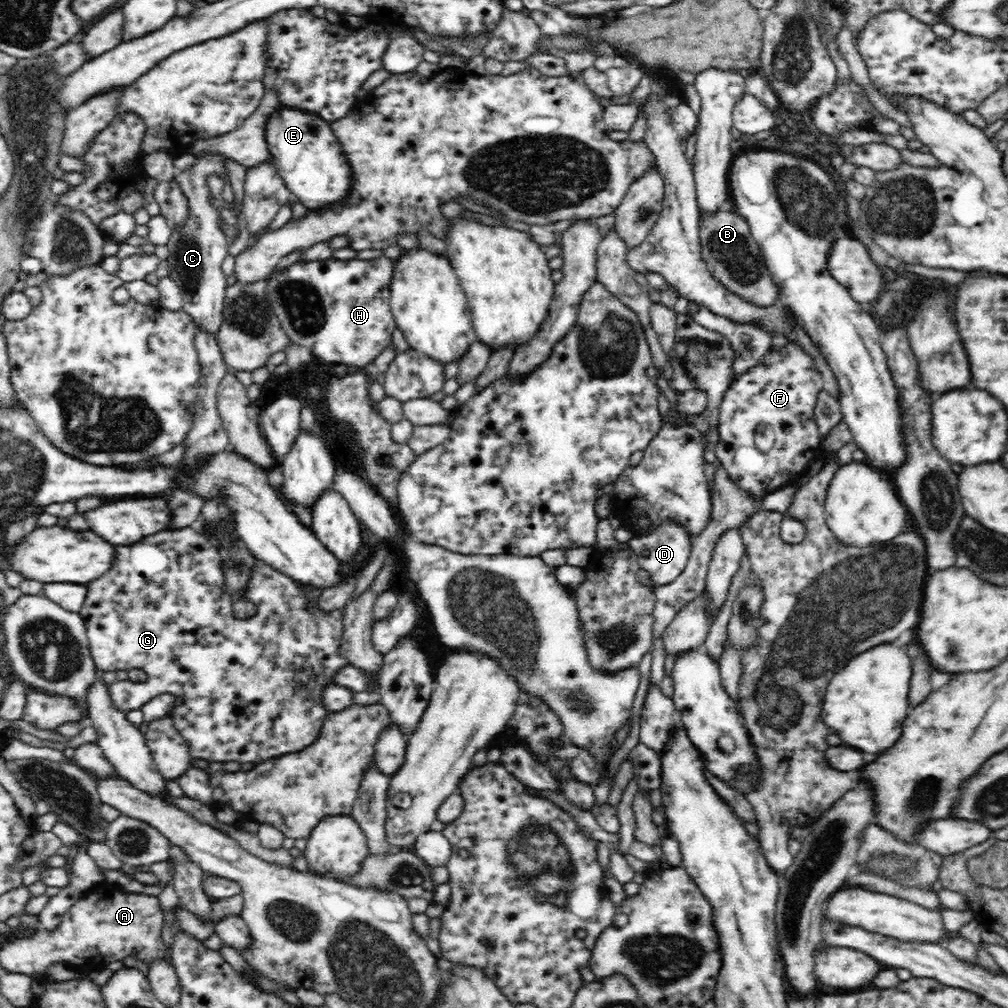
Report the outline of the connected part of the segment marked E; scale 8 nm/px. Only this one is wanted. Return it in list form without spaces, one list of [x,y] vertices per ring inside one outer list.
[[[278,104],[276,110],[265,118],[265,142],[288,191],[308,210],[339,203],[349,194],[349,162],[342,153],[331,123],[319,115]]]

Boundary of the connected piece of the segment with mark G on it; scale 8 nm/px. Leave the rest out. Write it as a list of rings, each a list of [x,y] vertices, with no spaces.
[[[192,528],[166,529],[160,532],[158,538],[162,538],[161,544],[144,544],[136,542],[132,546],[120,546],[120,560],[107,570],[100,578],[89,582],[84,606],[80,609],[80,616],[84,620],[90,653],[98,671],[130,671],[132,669],[143,670],[148,678],[145,682],[120,681],[110,688],[111,698],[115,707],[126,714],[130,710],[138,710],[150,702],[152,698],[160,694],[172,694],[174,697],[182,697],[184,703],[170,712],[178,732],[189,744],[191,759],[204,759],[210,762],[254,763],[254,766],[274,759],[274,756],[283,757],[291,753],[298,753],[310,746],[320,730],[328,714],[326,704],[323,703],[323,691],[334,683],[335,675],[341,669],[349,666],[349,661],[340,653],[341,639],[343,638],[344,610],[323,611],[316,606],[308,608],[308,590],[304,586],[298,586],[295,579],[288,577],[283,571],[276,570],[272,565],[258,562],[249,571],[248,582],[245,583],[244,596],[255,605],[252,618],[240,620],[233,610],[232,592],[228,590],[226,572],[223,570],[223,558],[219,547],[213,543],[204,533],[198,534]]]

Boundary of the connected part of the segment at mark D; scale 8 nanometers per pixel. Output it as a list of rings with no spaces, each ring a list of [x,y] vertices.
[[[672,518],[662,520],[644,536],[633,536],[628,546],[639,555],[640,566],[648,572],[652,588],[672,582],[683,570],[691,553],[691,533],[684,523]]]

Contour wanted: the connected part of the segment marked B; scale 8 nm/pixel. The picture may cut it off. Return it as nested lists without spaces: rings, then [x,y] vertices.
[[[727,207],[714,214],[702,214],[699,222],[701,257],[712,277],[732,293],[761,307],[778,305],[779,294],[776,284],[764,264],[763,256],[750,230],[741,216]]]

